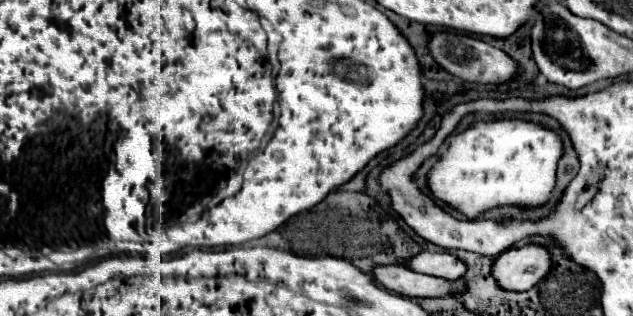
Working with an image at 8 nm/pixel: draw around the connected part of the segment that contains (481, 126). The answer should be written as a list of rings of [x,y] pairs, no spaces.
[[[522,120],[478,122],[466,132],[452,136],[452,144],[442,154],[440,162],[428,172],[428,186],[436,198],[460,208],[466,218],[478,218],[482,212],[496,206],[540,206],[550,198],[556,180],[556,162],[560,156],[560,136],[544,126]]]

